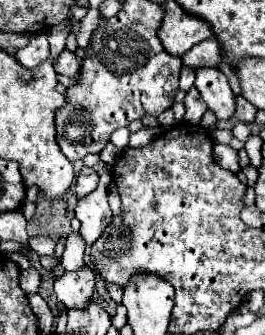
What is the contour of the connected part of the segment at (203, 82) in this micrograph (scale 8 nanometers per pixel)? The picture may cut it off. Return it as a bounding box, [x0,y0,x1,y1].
[195,69,235,121]

